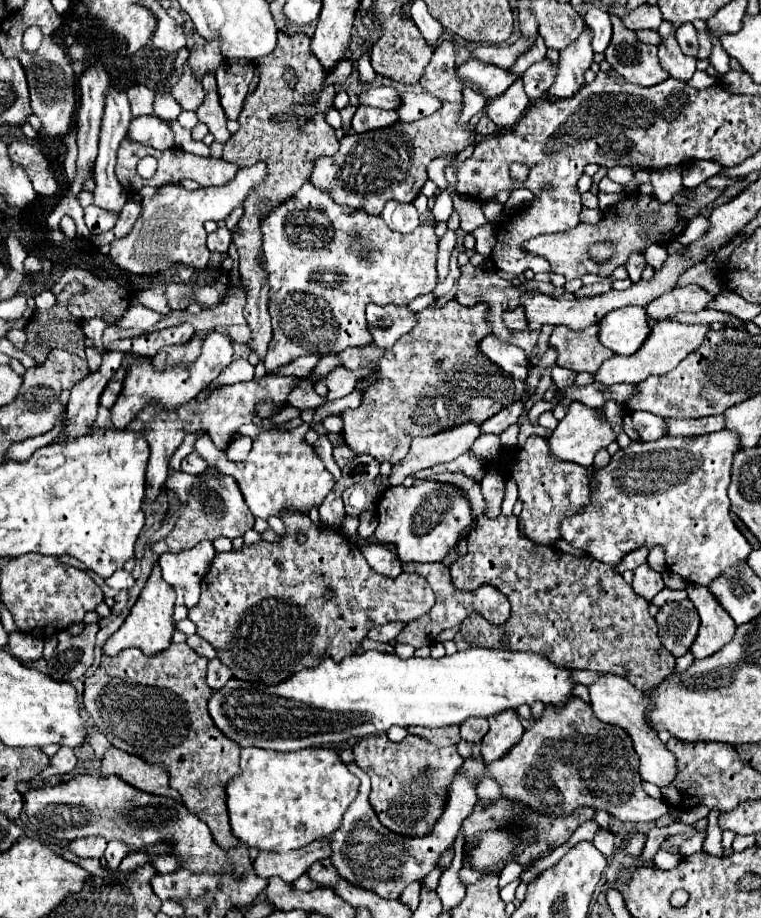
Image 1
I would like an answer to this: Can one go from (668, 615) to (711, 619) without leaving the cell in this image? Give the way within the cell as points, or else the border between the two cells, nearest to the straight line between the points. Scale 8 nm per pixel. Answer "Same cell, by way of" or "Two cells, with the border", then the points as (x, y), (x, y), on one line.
Two cells, with the border (688, 599), (694, 604), (701, 619), (696, 640), (692, 643), (689, 652)

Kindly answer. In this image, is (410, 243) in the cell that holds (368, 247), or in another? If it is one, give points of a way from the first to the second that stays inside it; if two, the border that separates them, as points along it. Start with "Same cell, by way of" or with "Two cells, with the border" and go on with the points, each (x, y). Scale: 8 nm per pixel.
Same cell, by way of (389, 247)

